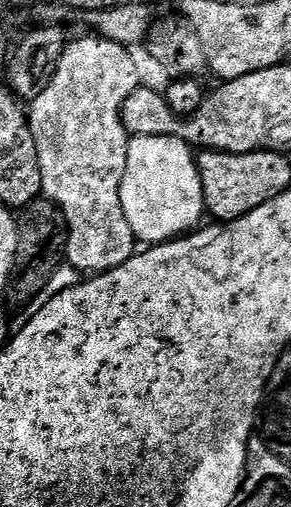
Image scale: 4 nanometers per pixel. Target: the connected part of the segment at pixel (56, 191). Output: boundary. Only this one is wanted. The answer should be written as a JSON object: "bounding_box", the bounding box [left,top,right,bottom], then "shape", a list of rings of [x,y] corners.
{"bounding_box":[27,35,141,275],"shape":[[[99,35],[91,36],[65,48],[46,91],[30,102],[27,115],[42,171],[43,196],[64,212],[68,224],[67,264],[81,274],[99,275],[126,264],[138,249],[122,211],[120,192],[130,138],[120,112],[128,96],[141,86],[131,52]]]}

